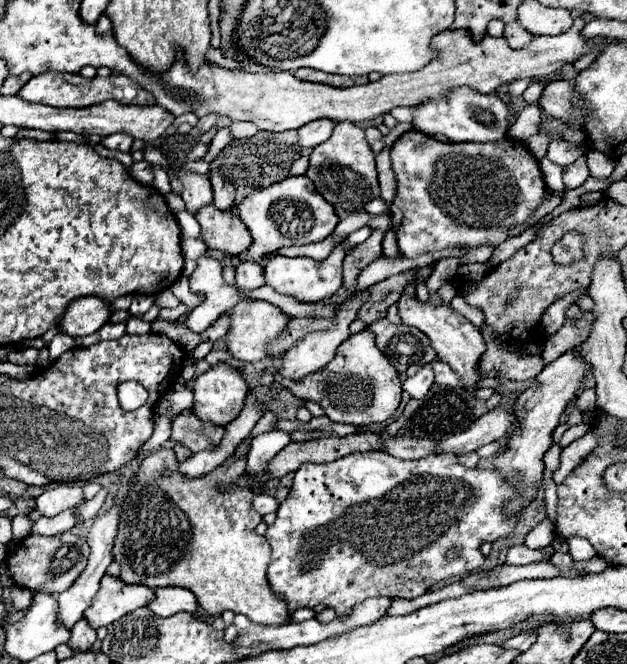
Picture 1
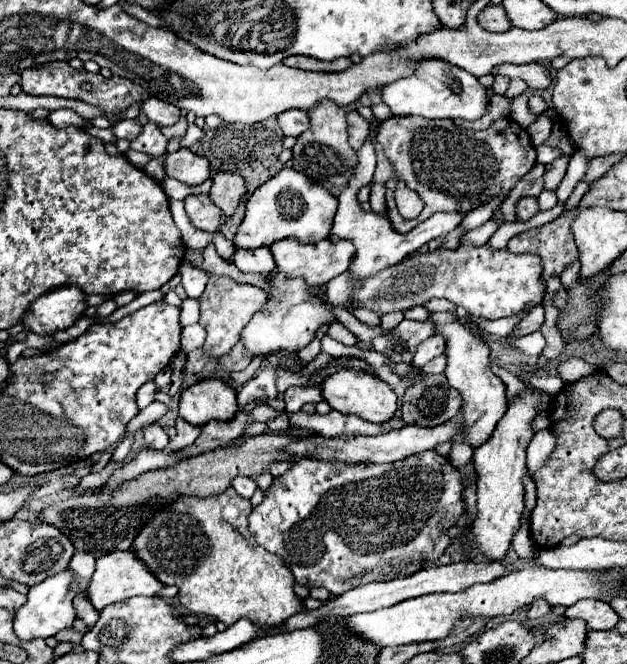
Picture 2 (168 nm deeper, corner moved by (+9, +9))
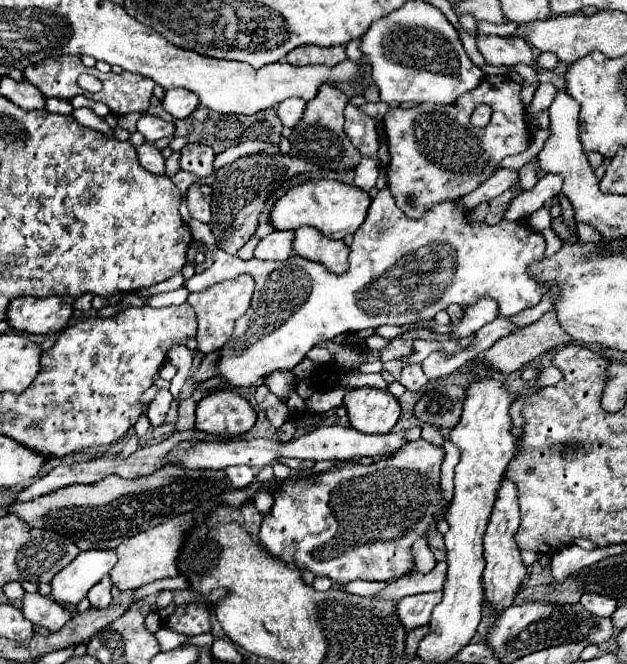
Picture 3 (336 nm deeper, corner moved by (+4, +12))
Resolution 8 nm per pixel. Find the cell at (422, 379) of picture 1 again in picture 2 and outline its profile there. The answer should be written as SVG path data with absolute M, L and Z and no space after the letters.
M431 335L429 339L425 339L423 343L419 343L413 365L415 367L423 367L425 363L429 363L433 357L445 353L445 337L443 335Z

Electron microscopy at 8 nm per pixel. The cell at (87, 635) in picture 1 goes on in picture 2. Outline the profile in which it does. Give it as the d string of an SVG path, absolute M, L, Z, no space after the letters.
M79 593L75 597L75 609L77 609L77 617L81 617L87 625L93 625L99 619L99 611L91 605L87 593Z

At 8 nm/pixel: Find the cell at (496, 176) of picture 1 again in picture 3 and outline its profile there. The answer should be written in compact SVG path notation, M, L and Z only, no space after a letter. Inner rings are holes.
M486 76L478 90L460 96L456 104L446 108L422 104L414 108L390 108L386 112L384 132L390 148L390 164L386 166L388 188L408 218L424 216L428 208L442 200L454 202L470 194L500 168L506 156L528 150L532 138L524 120L520 90L522 86L508 80L508 76ZM484 84L490 84L492 96ZM478 104L492 106L492 120L484 128L470 124L470 114ZM408 196L414 196L414 208L408 204Z

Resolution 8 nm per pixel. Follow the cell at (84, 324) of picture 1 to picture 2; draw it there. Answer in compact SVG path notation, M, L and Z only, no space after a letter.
M61 287L61 289L55 289L47 295L41 295L39 299L35 299L29 309L25 311L23 315L23 327L27 331L33 331L33 333L39 333L39 335L53 335L55 331L59 329L67 329L71 327L85 311L85 295L77 291L79 287Z

